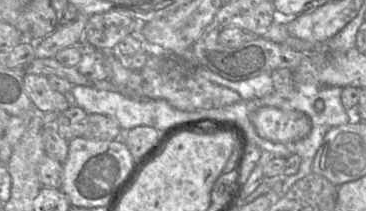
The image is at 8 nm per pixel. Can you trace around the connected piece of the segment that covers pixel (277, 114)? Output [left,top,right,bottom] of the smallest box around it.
[251,106,312,144]

